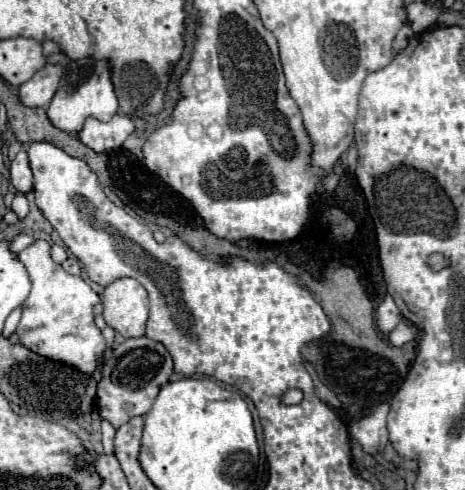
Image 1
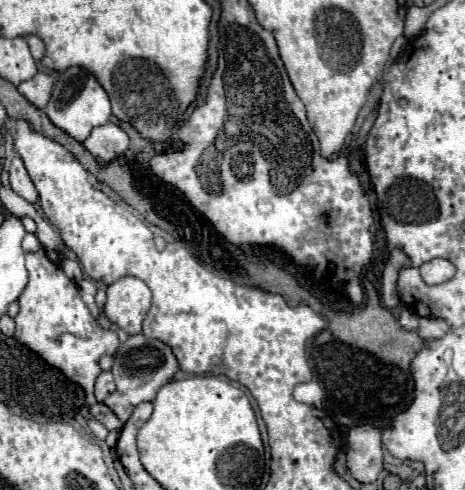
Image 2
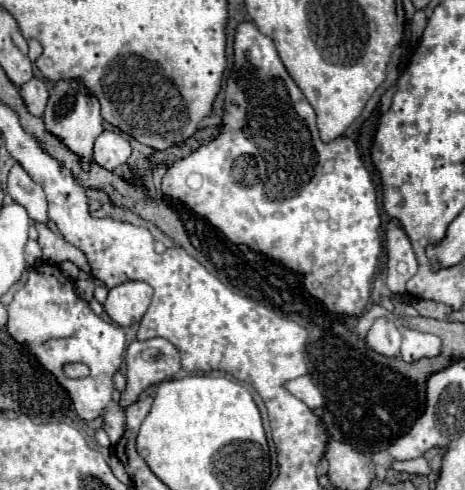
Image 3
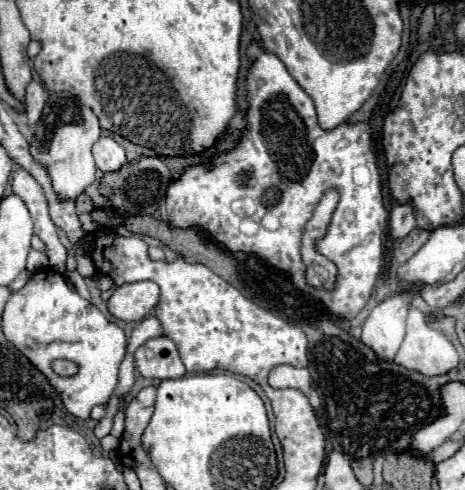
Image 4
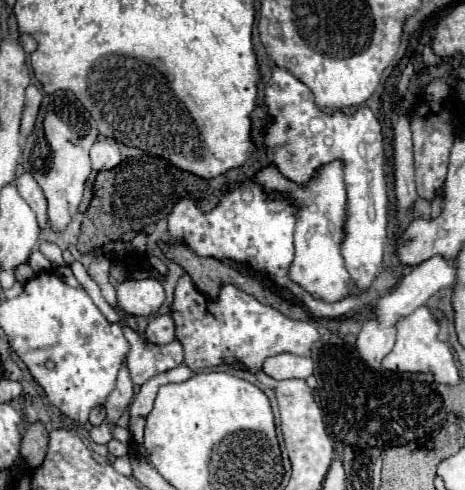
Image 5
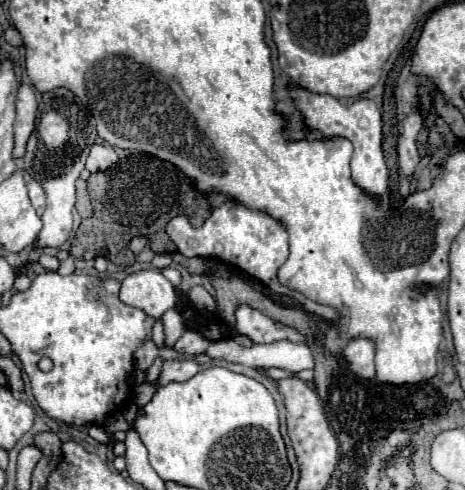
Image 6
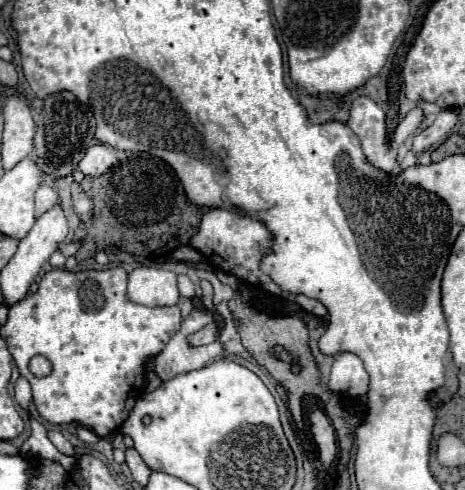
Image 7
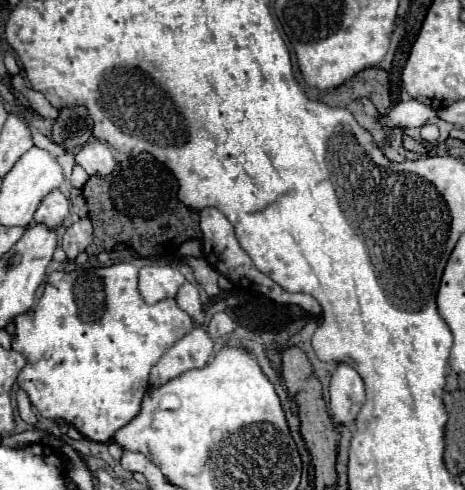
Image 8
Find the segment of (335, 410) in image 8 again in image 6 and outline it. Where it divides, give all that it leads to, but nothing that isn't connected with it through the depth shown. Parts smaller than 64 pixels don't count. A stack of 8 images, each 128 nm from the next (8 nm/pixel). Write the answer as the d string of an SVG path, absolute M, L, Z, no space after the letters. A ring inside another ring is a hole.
M366 338L350 340L342 352L348 368L362 380L374 378L374 342Z

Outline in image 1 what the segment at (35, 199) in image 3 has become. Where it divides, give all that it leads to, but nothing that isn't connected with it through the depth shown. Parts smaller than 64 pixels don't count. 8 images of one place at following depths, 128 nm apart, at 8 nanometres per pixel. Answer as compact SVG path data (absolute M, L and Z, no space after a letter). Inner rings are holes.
M18 152L18 156L12 160L12 166L10 166L10 182L12 186L26 194L32 190L32 184L34 184L34 176L32 176L32 170L30 170L30 164L28 164L28 156L26 152Z

